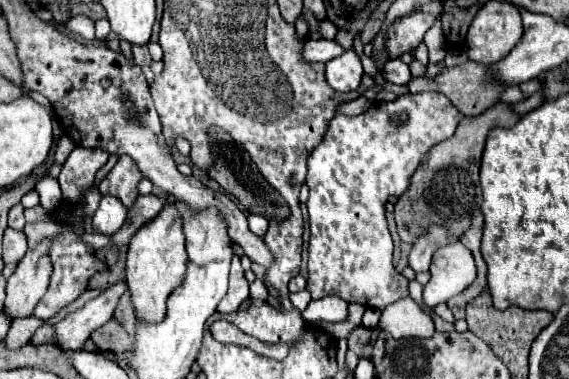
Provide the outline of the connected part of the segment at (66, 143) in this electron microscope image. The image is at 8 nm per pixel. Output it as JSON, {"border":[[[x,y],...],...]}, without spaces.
{"border":[[[65,134],[59,142],[57,142],[57,150],[55,150],[55,162],[57,164],[63,164],[63,160],[69,156],[69,152],[75,148],[77,144],[75,144],[75,140],[69,136],[69,134]]]}

